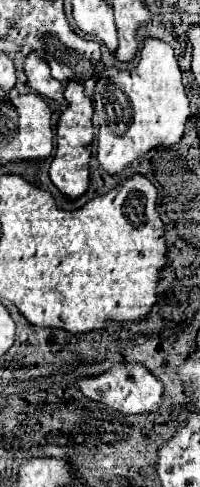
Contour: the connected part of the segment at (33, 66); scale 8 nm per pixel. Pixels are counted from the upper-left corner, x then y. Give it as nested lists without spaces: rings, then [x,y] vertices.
[[[29,53],[29,57],[25,59],[25,75],[29,79],[31,89],[35,89],[39,95],[53,99],[59,105],[65,105],[65,97],[63,97],[65,85],[53,79],[49,65],[37,53]]]

